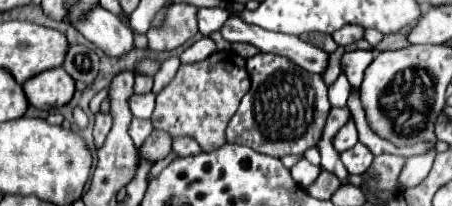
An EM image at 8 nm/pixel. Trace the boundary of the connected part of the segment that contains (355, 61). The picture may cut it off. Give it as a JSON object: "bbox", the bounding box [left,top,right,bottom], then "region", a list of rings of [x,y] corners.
{"bbox":[341,50,375,88],"region":[[[353,50],[353,52],[345,52],[341,56],[341,70],[345,72],[345,76],[353,88],[361,86],[363,72],[373,62],[373,58],[375,58],[375,54],[371,50]]]}

